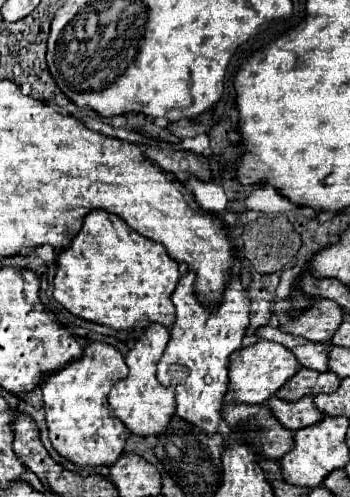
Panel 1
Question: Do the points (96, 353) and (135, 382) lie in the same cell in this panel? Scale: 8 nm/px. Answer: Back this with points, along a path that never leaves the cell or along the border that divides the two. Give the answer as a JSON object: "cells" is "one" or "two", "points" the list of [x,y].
{"cells":"two","points":[[124,355],[125,364],[128,366],[128,374],[126,378],[115,382],[115,385],[109,392],[108,401],[112,414]]}

